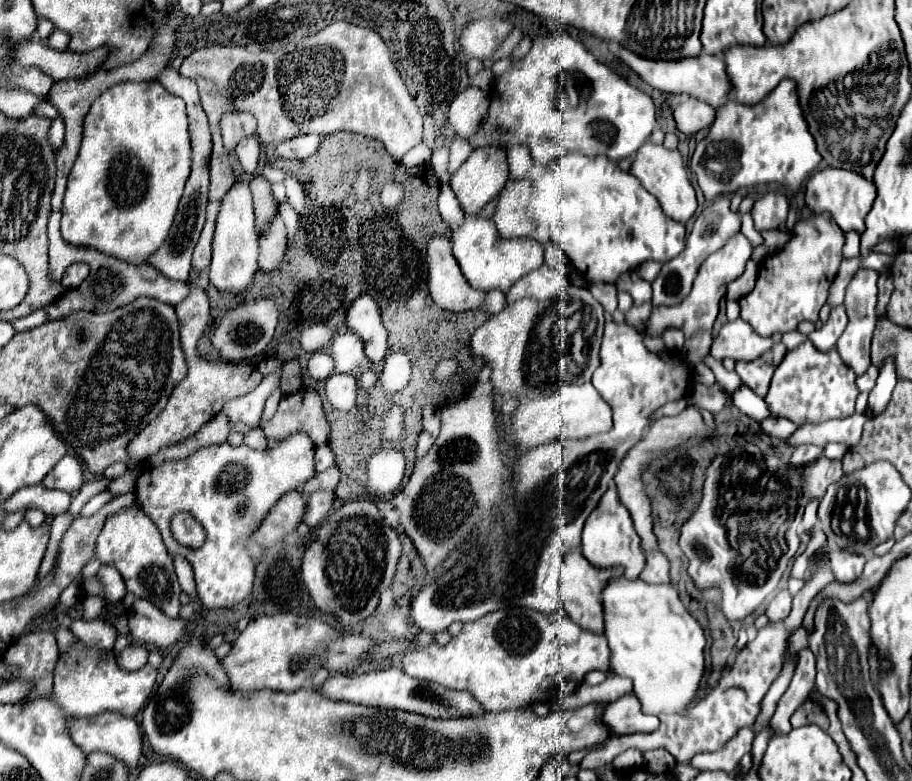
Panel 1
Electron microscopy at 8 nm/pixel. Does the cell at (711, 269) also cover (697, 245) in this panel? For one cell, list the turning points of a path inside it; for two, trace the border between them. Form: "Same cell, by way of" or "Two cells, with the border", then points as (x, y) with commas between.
Two cells, with the border (699, 269), (707, 257), (710, 257), (715, 251), (722, 249), (723, 245), (726, 245), (728, 238), (734, 237), (735, 233), (741, 230)

